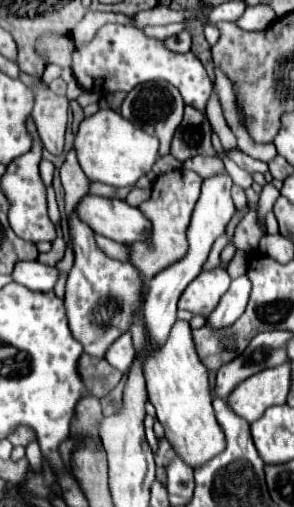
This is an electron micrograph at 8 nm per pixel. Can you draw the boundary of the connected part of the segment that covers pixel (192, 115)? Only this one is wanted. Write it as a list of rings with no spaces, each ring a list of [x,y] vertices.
[[[185,106],[183,122],[179,124],[179,128],[173,136],[171,154],[181,162],[185,162],[197,154],[201,154],[201,156],[215,154],[215,150],[211,146],[211,124],[201,110],[197,110],[193,106]]]

